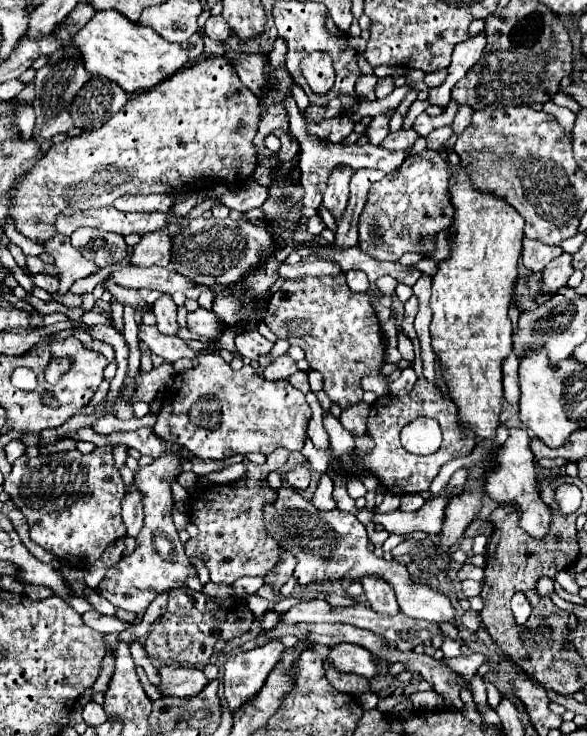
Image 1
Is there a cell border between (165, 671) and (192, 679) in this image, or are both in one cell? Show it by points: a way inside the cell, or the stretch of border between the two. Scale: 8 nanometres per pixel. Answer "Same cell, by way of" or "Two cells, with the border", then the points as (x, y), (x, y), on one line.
Same cell, by way of (179, 674)

